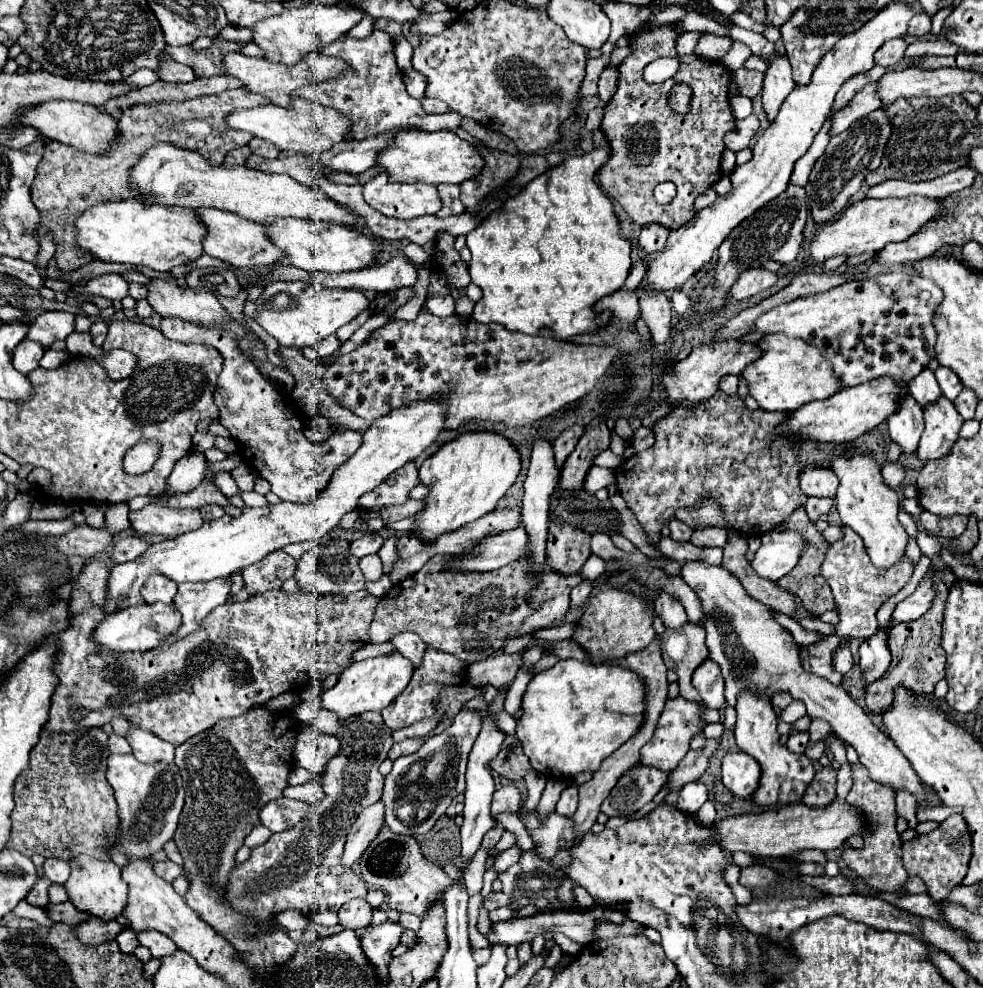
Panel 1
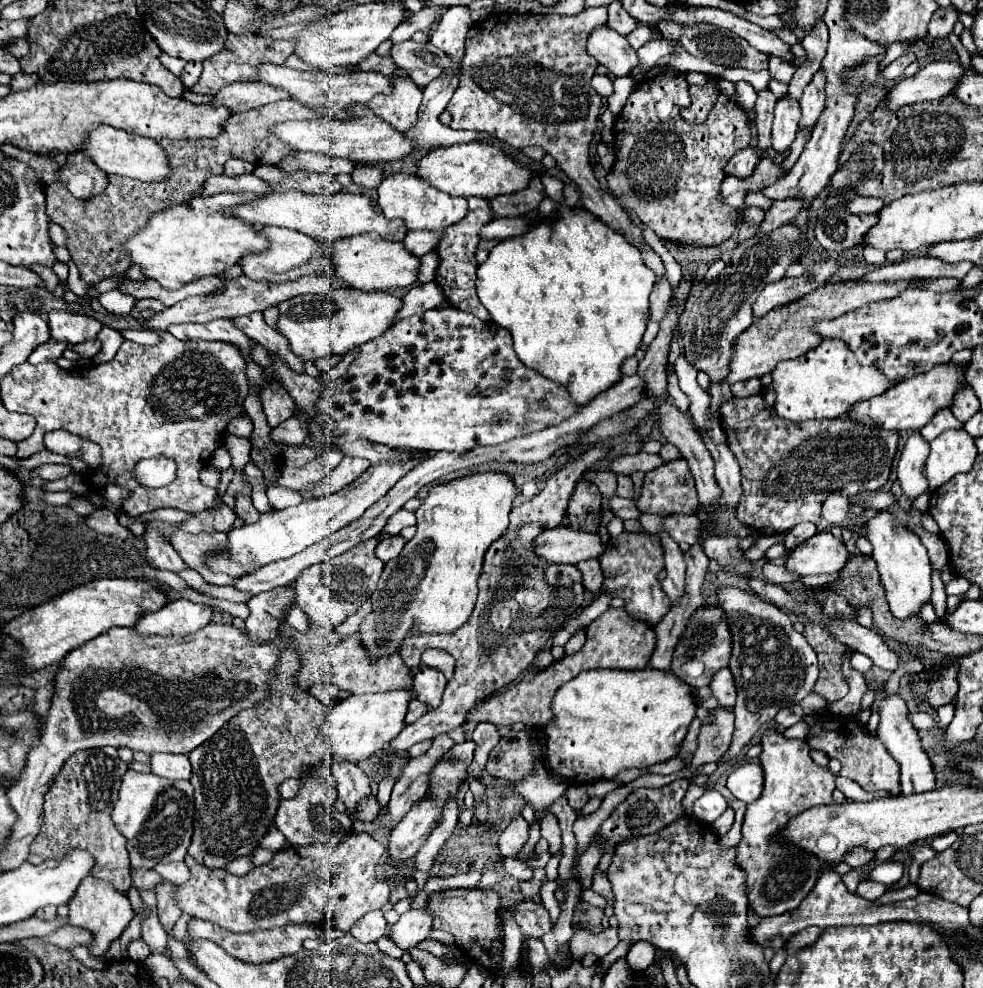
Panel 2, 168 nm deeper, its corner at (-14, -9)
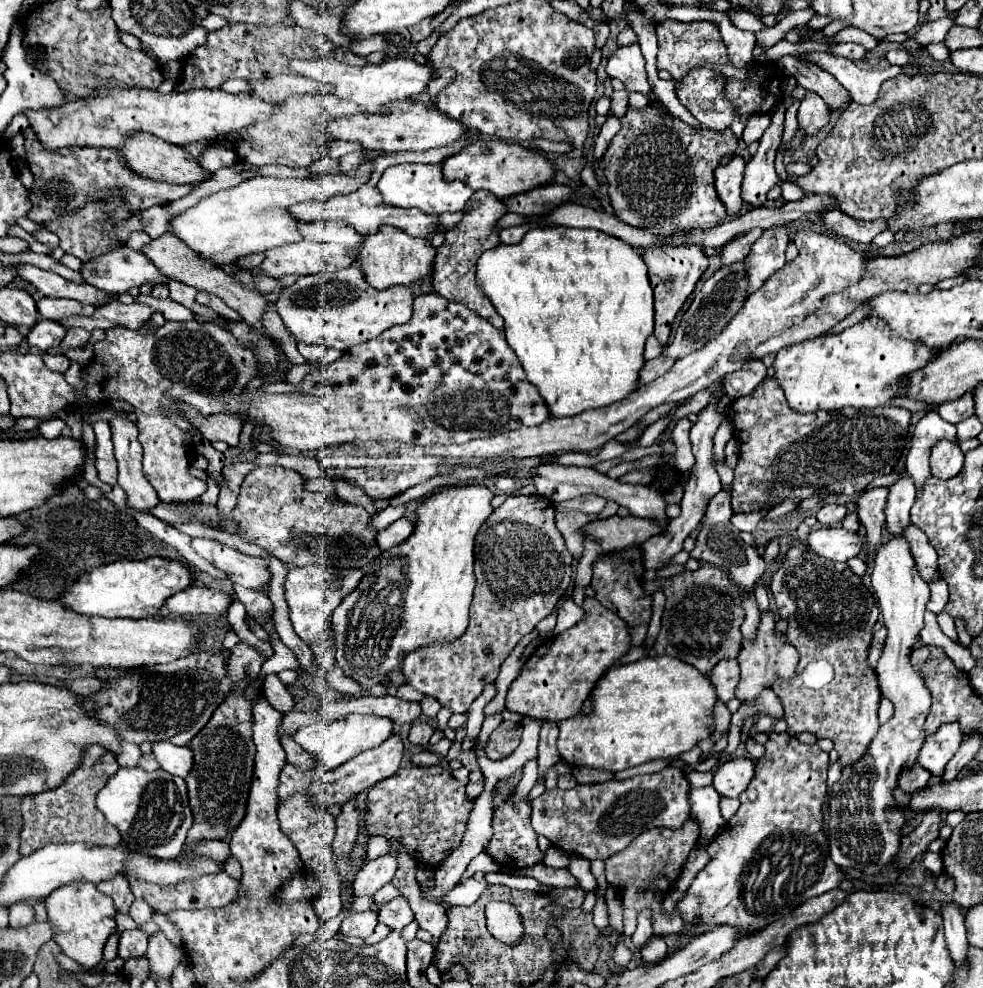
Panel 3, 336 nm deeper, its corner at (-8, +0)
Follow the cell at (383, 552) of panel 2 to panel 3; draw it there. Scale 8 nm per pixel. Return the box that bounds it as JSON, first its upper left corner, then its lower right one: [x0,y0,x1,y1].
[378,518,414,550]

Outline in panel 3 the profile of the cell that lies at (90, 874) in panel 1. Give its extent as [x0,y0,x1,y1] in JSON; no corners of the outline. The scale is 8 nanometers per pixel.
[44,882,116,972]

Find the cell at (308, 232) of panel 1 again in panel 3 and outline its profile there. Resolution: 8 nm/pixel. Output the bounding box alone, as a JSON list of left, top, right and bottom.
[356,226,436,290]

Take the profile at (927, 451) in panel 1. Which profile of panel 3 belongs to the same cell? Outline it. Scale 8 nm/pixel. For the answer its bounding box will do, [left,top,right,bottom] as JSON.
[930,440,964,480]

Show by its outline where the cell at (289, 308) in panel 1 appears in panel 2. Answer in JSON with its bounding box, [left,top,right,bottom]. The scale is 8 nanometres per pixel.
[278,289,402,361]

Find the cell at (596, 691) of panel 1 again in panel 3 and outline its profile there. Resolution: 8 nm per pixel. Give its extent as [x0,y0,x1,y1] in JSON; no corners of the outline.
[558,656,718,772]

